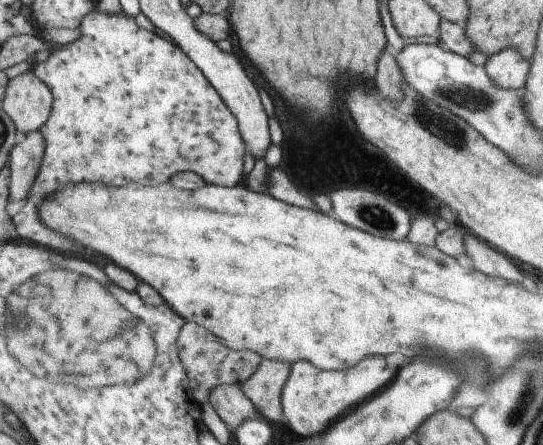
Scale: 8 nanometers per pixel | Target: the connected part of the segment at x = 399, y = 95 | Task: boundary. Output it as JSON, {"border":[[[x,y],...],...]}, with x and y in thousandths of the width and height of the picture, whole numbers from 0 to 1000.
{"border":[[[707,117],[696,142],[696,166],[692,169],[691,196],[694,196],[711,220],[737,227],[744,218],[744,166],[740,164],[729,128],[720,128]]]}

